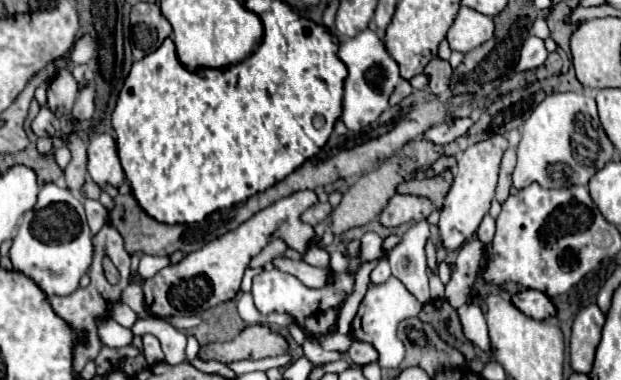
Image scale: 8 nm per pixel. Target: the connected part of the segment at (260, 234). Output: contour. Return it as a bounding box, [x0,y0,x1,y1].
[143,190,317,318]

